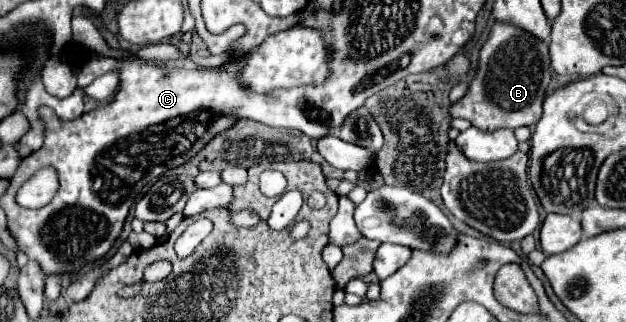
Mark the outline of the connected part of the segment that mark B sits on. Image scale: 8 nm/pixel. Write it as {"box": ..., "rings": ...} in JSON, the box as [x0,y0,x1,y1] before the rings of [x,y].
{"box":[449,21,551,131],"rings":[[[495,21],[487,41],[479,51],[477,73],[469,83],[467,93],[449,105],[451,117],[463,117],[483,131],[499,127],[533,127],[541,117],[541,105],[551,81],[549,47],[539,37],[503,21]]]}

